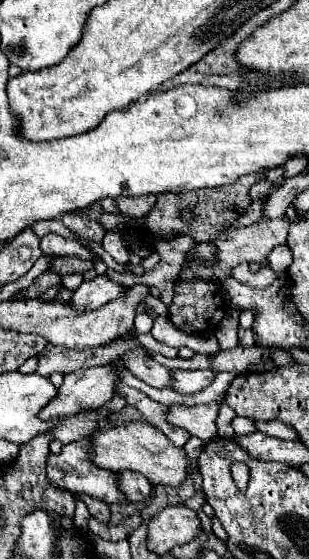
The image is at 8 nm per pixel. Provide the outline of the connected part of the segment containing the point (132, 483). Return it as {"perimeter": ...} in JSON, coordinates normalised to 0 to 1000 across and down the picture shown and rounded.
{"perimeter":[[[382,843],[375,850],[382,850],[382,871],[401,882],[401,889],[414,893],[414,900],[472,896],[485,889],[492,868],[453,846],[434,846],[434,843]]]}

